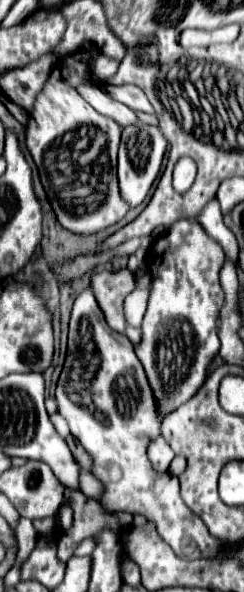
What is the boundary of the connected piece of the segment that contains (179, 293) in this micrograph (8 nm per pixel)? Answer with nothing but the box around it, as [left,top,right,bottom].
[136,220,226,414]

